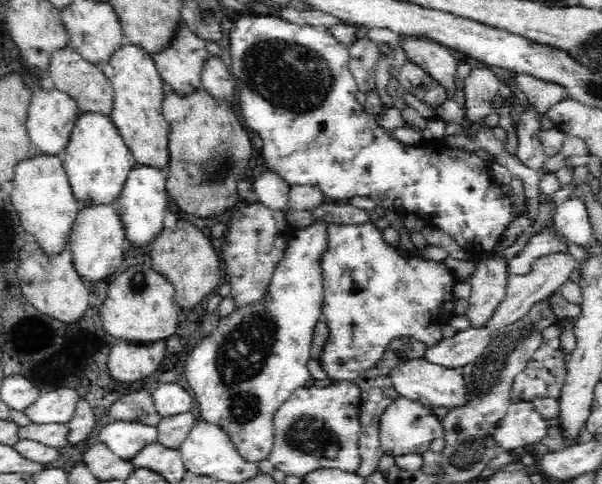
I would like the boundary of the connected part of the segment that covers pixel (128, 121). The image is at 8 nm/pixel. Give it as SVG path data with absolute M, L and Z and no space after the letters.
M125 43L113 51L109 61L99 65L111 81L113 109L109 116L137 163L165 170L169 167L169 124L162 113L162 98L167 87L156 68L152 54L139 45Z

